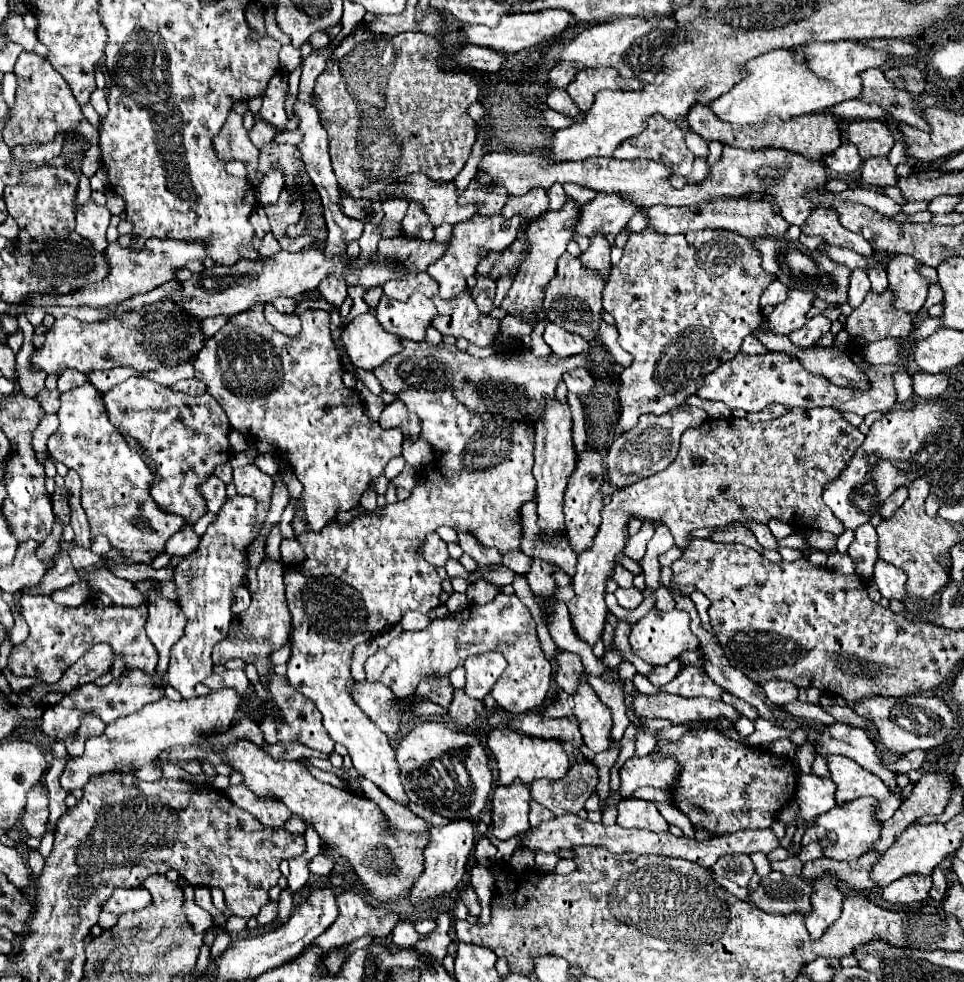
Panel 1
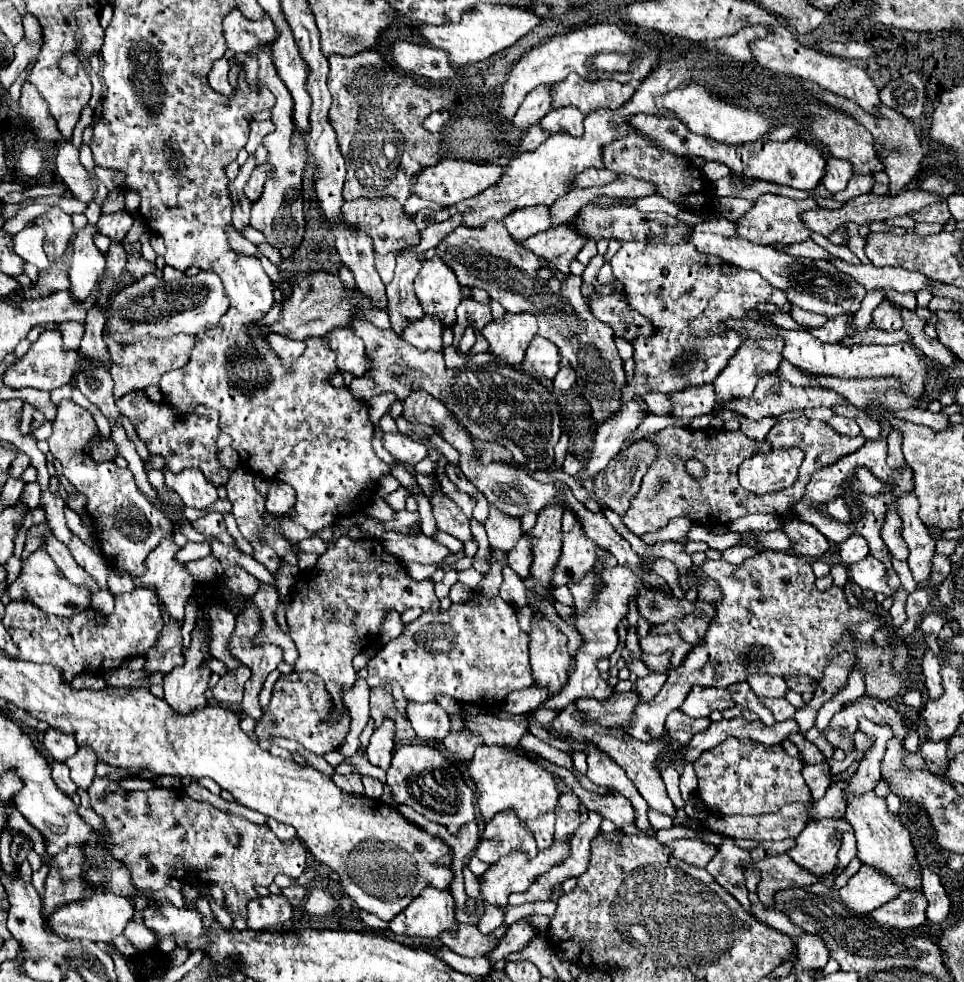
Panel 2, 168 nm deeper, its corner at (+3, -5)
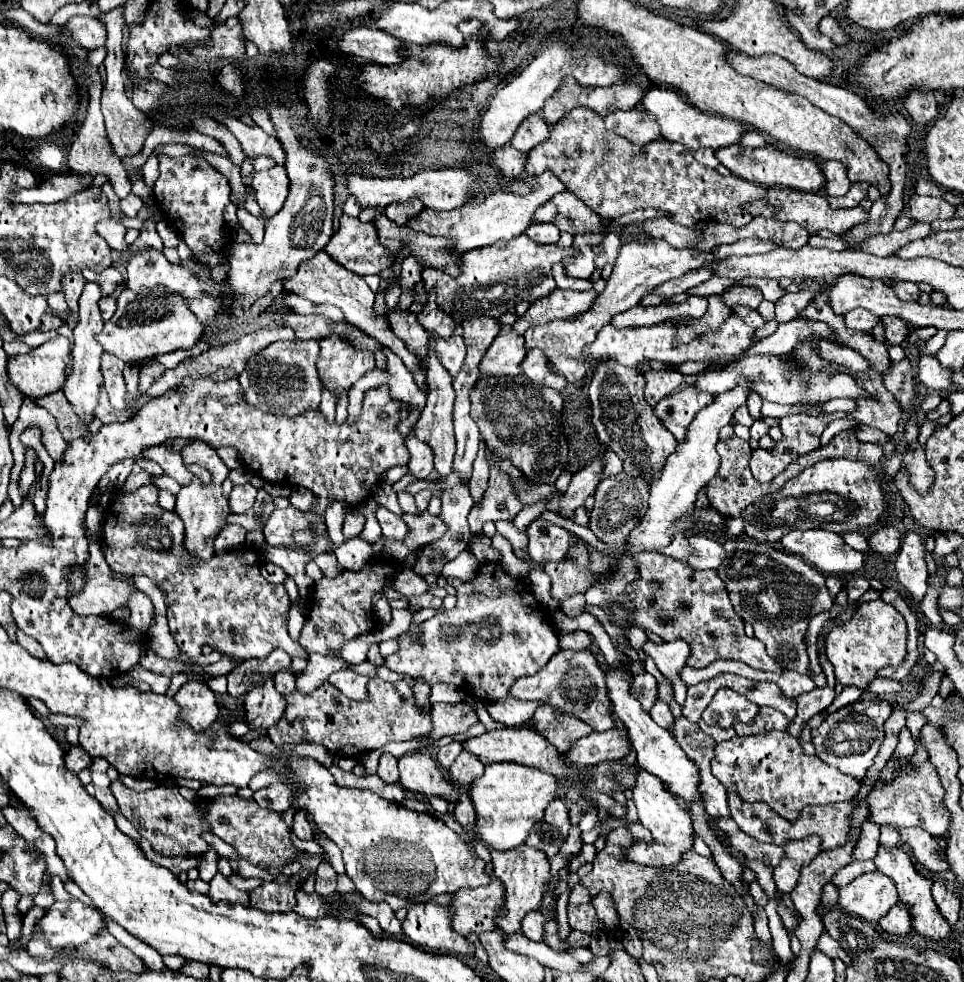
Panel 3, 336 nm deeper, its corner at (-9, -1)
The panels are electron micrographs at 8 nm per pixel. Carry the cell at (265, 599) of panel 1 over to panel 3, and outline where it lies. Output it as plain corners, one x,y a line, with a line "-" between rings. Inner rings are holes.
268,679
260,689
252,689
244,699
244,721
250,731
268,729
280,721
286,701
274,689
274,681

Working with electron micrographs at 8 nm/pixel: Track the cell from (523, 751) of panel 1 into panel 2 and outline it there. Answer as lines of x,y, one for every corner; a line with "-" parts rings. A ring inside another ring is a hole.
480,745
468,765
470,777
478,785
478,807
484,819
490,819
498,811
516,809
522,821
530,821
546,811
554,811
558,801
558,781
548,773
548,769
540,769
536,761
528,761
528,757
520,757
520,753
512,753
512,749
496,747
496,745

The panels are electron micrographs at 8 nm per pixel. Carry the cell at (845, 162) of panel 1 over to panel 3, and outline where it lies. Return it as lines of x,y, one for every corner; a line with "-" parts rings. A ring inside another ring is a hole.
826,161
822,163
822,175
826,177
826,193
830,197
844,197
850,189
850,181
846,177
846,169
844,165
840,165
838,161

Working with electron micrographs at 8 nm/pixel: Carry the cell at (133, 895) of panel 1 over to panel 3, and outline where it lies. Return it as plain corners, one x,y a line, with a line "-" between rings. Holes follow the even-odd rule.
56,901
38,921
40,933
52,937
52,947
78,947
106,929
100,911
86,907
82,901

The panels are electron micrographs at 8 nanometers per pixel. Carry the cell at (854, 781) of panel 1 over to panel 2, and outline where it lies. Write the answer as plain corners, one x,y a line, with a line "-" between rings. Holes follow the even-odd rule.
874,791
864,795
846,793
846,815
844,819
854,827
858,841
858,857
862,863
868,863
880,871
884,871
894,881
906,885
908,889
920,889
920,867
916,865
910,833
900,821
898,813
890,813
886,799
878,797

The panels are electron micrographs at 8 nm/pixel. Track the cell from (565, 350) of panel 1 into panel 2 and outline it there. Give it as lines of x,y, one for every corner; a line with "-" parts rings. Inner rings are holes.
536,335
530,343
530,347
526,349
526,357
524,357
524,369
526,371
534,371
534,375
544,375
548,379
554,379
558,369
560,369
560,351
556,349
556,345
540,335

